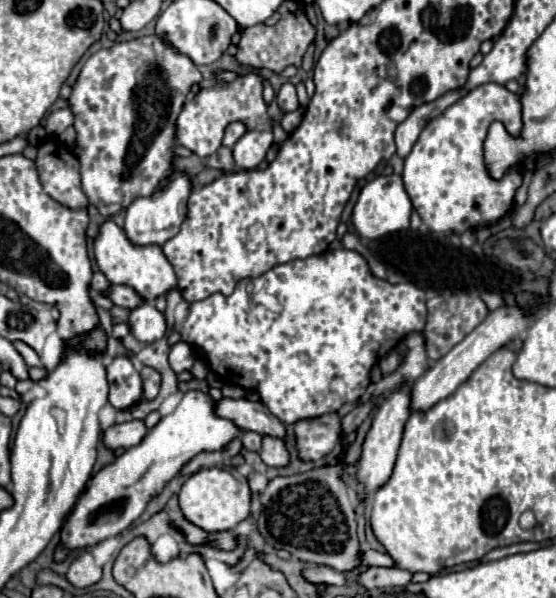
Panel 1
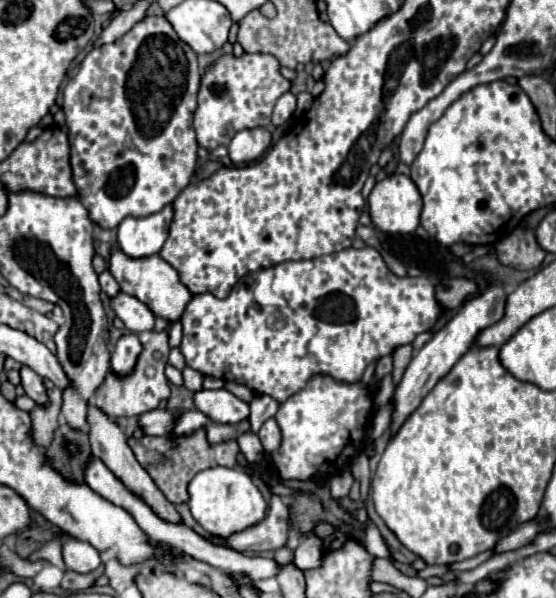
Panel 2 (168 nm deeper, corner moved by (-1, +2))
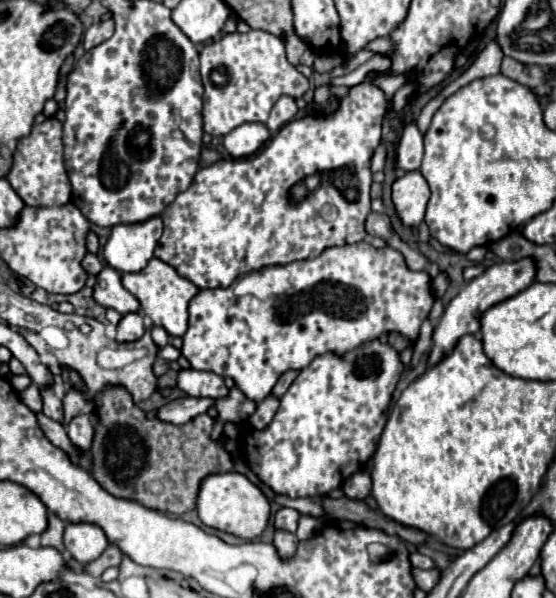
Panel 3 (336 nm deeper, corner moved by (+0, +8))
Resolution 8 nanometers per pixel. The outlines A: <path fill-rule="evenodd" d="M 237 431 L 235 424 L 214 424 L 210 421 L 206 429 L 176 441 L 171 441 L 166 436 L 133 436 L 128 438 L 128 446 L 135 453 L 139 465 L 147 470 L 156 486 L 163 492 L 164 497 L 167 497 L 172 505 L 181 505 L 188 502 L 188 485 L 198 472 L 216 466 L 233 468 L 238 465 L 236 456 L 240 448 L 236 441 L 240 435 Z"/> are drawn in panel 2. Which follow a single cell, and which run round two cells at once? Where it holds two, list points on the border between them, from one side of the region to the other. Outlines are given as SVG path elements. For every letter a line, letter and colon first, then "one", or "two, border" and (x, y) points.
A: two, border (206, 429), (205, 436), (211, 444), (229, 440), (235, 441)

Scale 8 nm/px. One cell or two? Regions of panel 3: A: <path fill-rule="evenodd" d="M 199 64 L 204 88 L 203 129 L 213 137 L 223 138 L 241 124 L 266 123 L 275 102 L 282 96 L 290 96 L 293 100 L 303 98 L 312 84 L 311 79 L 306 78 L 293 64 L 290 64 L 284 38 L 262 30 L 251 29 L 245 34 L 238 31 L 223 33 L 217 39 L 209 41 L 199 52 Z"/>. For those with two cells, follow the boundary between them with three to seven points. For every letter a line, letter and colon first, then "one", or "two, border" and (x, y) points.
A: one

